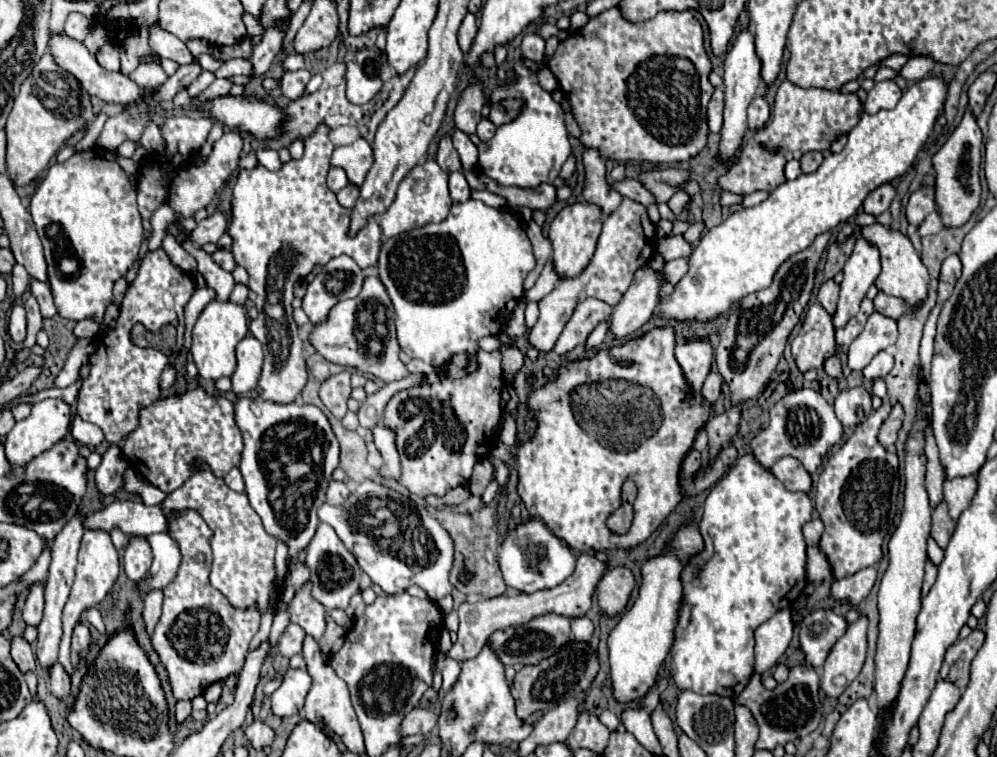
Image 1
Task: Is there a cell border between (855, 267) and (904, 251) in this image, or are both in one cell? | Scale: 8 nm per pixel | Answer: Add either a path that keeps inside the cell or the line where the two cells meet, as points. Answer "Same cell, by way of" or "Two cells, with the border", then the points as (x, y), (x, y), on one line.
Two cells, with the border (860, 234), (864, 235), (864, 238), (879, 251), (881, 272), (875, 284)

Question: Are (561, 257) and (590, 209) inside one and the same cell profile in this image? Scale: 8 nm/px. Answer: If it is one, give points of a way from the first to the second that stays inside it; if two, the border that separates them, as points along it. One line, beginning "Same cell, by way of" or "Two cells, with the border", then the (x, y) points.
Same cell, by way of (564, 261), (578, 239), (580, 220)

